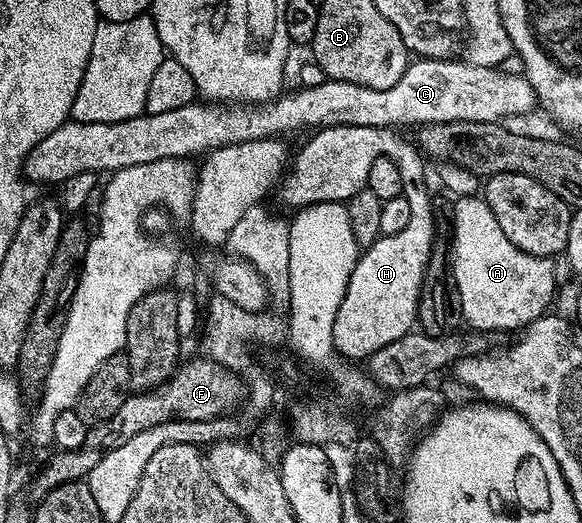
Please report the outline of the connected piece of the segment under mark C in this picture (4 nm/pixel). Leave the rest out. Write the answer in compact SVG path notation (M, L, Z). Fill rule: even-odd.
M418 58L407 66L400 82L396 82L396 86L388 86L388 90L372 90L368 86L356 86L356 82L340 82L328 78L320 86L299 87L298 92L287 91L279 95L277 100L257 106L227 106L221 102L195 102L188 106L180 106L180 110L168 110L164 114L146 112L136 118L128 118L124 122L80 122L71 118L56 130L52 130L48 138L41 140L32 149L26 156L24 172L31 181L34 179L38 184L61 186L65 180L76 174L85 172L113 174L128 166L144 166L144 162L181 160L195 158L194 156L198 155L201 157L213 149L223 148L229 144L278 138L286 134L282 132L294 132L302 127L310 128L309 130L332 126L376 126L397 129L398 124L414 124L413 126L448 122L492 124L506 122L509 116L528 115L538 104L538 95L535 94L533 86L526 81L525 75L517 71L516 73L502 71L506 70L501 67L476 66L462 58L449 60Z

